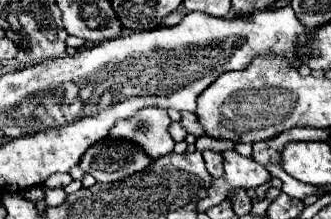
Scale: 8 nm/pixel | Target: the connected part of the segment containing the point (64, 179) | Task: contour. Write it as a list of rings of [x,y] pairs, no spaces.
[[[55,173],[51,175],[45,182],[47,187],[65,187],[71,183],[71,175],[69,173]]]

